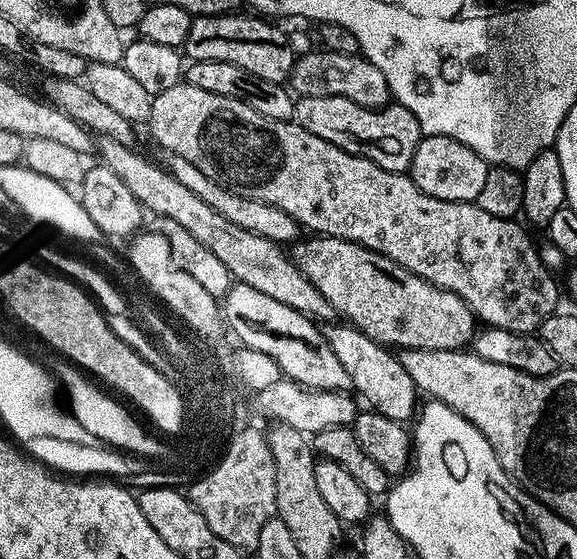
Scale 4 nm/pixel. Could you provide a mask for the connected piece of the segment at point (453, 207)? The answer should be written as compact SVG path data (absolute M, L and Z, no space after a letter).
M180 81L173 85L171 89L167 89L152 98L150 127L152 137L164 147L164 152L185 157L185 161L197 165L197 169L201 169L201 173L205 173L205 177L213 177L213 181L225 185L225 189L229 189L233 193L239 193L241 197L253 197L253 201L265 201L265 205L277 205L277 209L285 209L285 213L289 213L289 217L293 217L293 221L297 221L300 228L307 230L308 227L311 230L308 232L314 233L316 236L344 239L389 257L397 265L409 269L409 273L413 273L449 293L460 295L465 301L465 305L469 305L469 309L480 324L497 329L507 329L522 335L530 335L538 332L541 321L545 321L545 317L556 314L558 307L555 306L559 303L559 291L561 295L560 284L559 287L555 284L555 279L551 276L554 274L543 263L536 244L531 244L531 239L527 236L526 231L528 228L522 222L515 219L493 217L493 213L485 213L485 209L478 207L474 201L458 203L457 201L445 201L433 197L422 191L411 179L410 174L381 169L381 165L365 158L364 155L345 153L345 149L325 141L321 137L314 136L313 133L309 133L309 129L301 129L301 125L297 125L293 121L273 121L269 117L261 117L261 113L257 113L257 109L249 109L249 105L245 105L241 101L233 101L233 97L217 97L217 93L208 93L206 89L197 89L197 85L189 85L186 81Z

